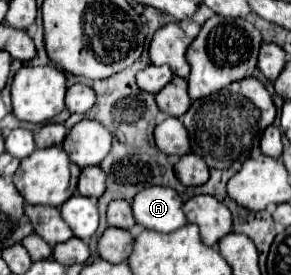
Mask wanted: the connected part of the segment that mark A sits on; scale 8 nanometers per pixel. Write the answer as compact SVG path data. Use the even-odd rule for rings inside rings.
M148 187L132 201L132 213L144 229L170 233L186 225L182 203L182 197L170 187Z

